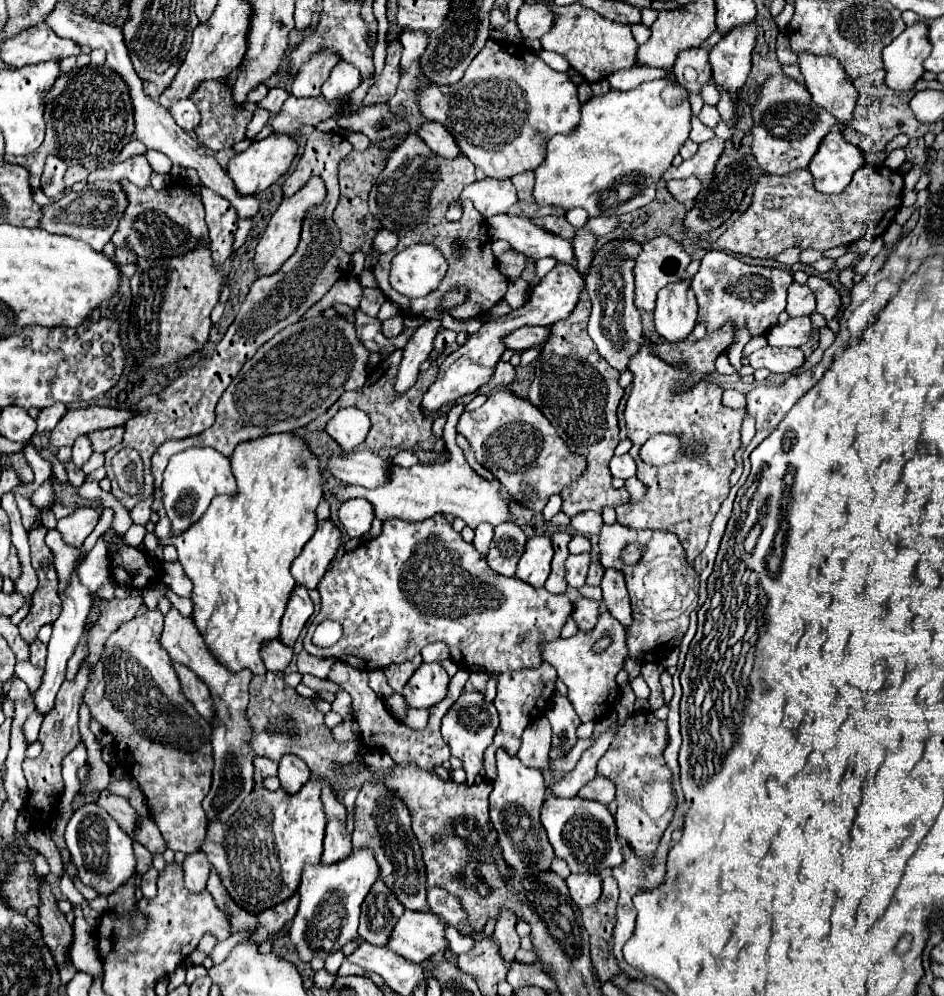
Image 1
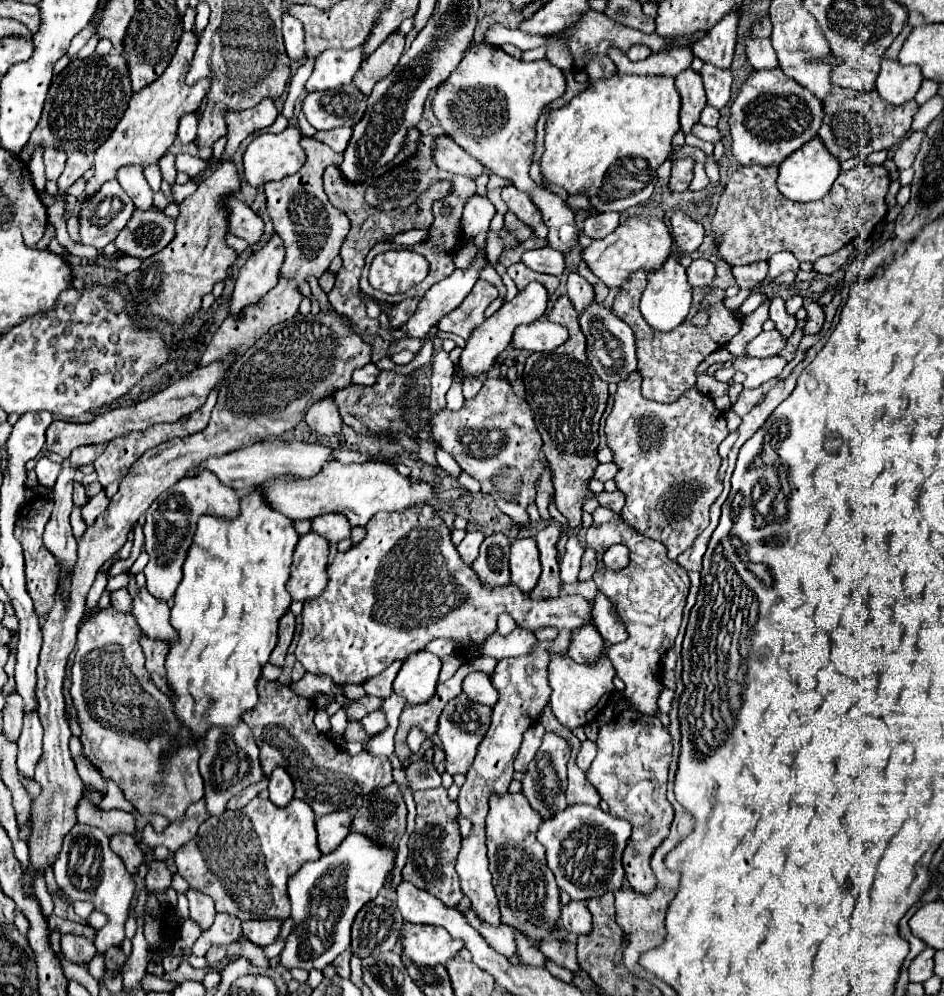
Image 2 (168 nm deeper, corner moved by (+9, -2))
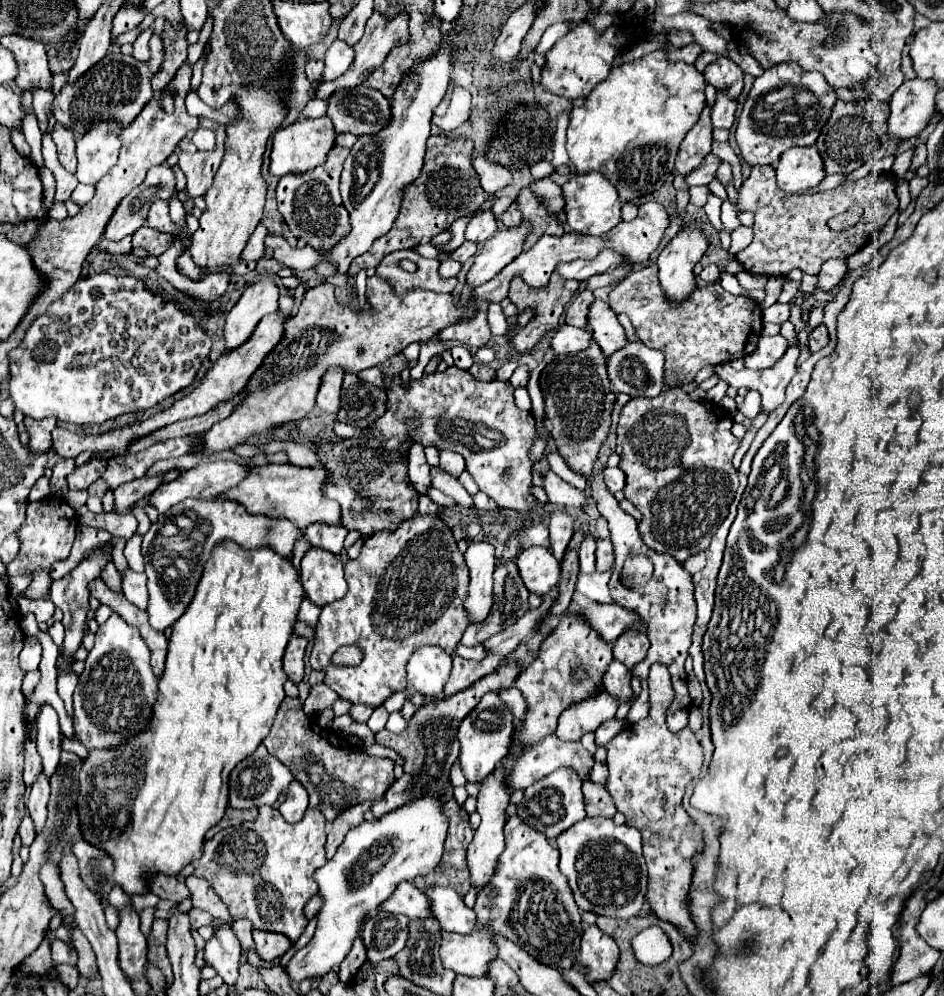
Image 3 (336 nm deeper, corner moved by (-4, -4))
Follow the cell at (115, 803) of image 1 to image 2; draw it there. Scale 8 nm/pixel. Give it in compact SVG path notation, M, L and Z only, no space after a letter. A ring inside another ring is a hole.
M115 834L111 838L111 850L123 860L127 872L131 876L137 876L137 868L143 864L143 854L137 848L135 840L131 836L127 836L127 834Z

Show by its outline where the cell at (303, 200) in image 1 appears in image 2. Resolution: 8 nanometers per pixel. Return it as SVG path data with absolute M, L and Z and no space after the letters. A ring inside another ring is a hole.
M275 234L257 254L253 254L239 270L235 290L229 304L229 316L239 316L251 304L257 304L279 282L285 246Z

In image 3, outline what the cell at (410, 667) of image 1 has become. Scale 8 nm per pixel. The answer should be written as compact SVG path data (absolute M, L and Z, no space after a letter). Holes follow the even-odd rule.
M398 690L398 692L394 692L382 706L384 706L388 712L400 712L404 700L406 700L406 692L404 692L404 690Z

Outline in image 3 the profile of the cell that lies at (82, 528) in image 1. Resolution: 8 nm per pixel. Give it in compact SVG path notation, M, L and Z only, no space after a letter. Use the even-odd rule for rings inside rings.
M142 476L138 480L132 480L128 484L122 484L114 490L114 510L126 512L130 510L138 500L152 494L162 484L162 476Z

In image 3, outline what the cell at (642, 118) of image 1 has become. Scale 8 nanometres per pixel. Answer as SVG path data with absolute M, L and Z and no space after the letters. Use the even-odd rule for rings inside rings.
M656 50L638 62L630 62L620 68L614 68L610 76L588 94L586 104L572 110L568 122L568 140L566 140L570 164L578 174L588 174L588 172L604 174L618 190L622 204L636 202L660 190L664 182L672 176L678 146L686 136L686 132L700 118L704 104L706 104L706 96L704 96L702 72L698 72L694 66L684 62L670 64L662 50Z

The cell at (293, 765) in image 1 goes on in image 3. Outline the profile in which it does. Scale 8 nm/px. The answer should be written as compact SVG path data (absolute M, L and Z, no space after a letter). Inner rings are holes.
M292 780L286 792L286 800L284 804L280 804L280 810L288 822L298 822L304 816L306 808L308 808L308 794L304 786L300 786L300 782Z

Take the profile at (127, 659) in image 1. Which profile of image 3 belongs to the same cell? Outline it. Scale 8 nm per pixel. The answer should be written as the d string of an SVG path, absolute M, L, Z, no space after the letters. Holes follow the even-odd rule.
M112 612L112 616L98 626L96 644L86 658L84 672L80 674L80 682L74 690L74 728L78 740L90 750L110 750L134 740L140 732L144 732L144 728L148 728L148 722L152 722L152 710L158 694L158 678L152 672L146 642L140 638L134 626L126 624L120 614Z

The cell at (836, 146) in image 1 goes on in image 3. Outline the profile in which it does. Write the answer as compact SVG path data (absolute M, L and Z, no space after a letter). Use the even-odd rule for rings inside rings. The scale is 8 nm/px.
M816 146L792 148L782 154L776 166L778 186L788 194L802 194L816 188L824 178L824 162Z

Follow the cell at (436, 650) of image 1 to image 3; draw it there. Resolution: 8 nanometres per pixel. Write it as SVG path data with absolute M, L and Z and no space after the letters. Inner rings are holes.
M498 558L496 562L496 572L494 572L494 604L492 610L488 614L488 618L480 624L470 624L462 636L464 646L474 646L476 642L484 642L486 638L498 634L500 630L508 628L512 622L516 622L516 618L520 618L520 614L524 614L528 610L528 590L518 574L518 566L514 560L504 562L502 558Z

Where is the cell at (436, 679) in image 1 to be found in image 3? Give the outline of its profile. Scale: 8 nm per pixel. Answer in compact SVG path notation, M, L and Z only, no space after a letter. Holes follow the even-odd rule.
M424 646L408 660L408 684L422 696L436 700L444 694L444 684L452 670L452 658L438 646Z

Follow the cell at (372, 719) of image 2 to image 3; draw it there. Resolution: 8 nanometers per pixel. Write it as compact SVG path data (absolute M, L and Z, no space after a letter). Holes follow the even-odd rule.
M380 706L380 708L376 708L376 710L374 710L374 714L370 716L368 726L370 726L370 730L372 730L372 732L380 732L380 730L384 728L384 724L386 724L386 718L384 718L384 708Z

